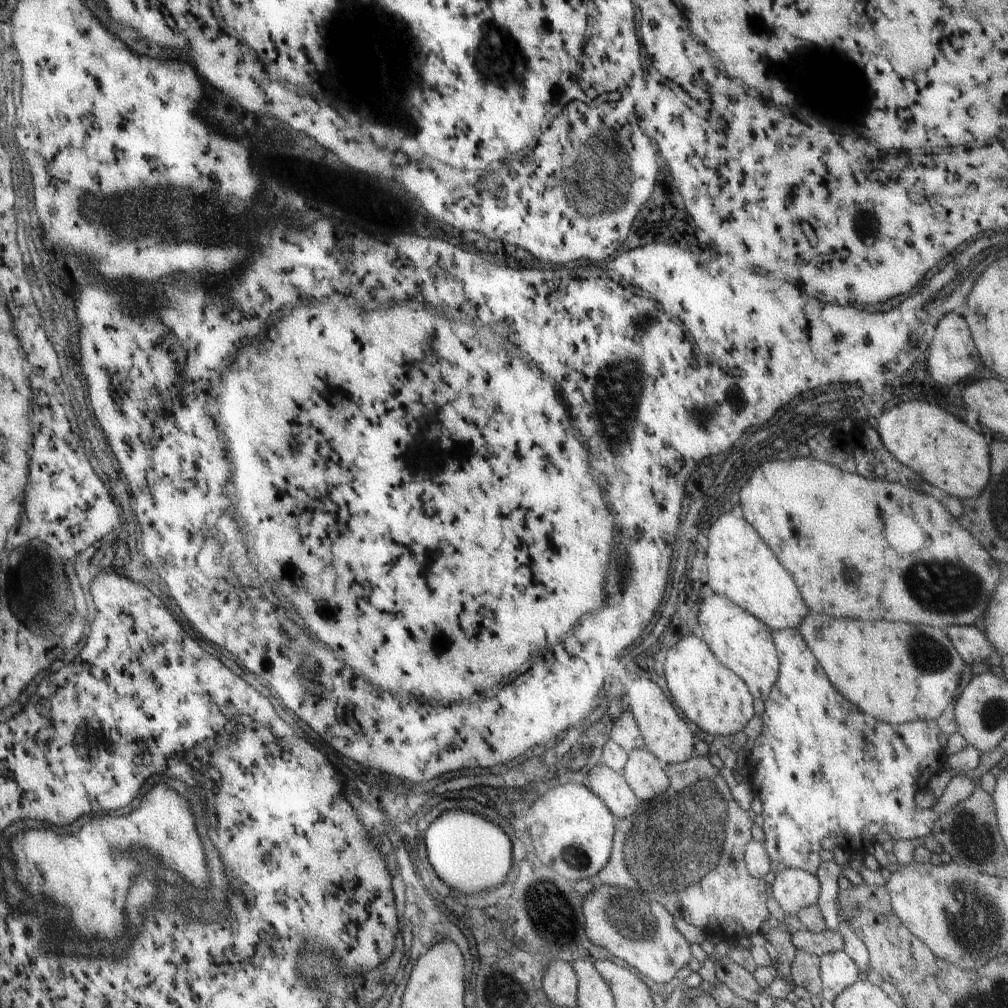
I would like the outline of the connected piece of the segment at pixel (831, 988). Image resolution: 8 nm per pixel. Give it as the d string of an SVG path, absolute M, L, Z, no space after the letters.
M843 949L822 954L818 957L817 968L821 998L830 1003L839 992L858 979L859 970Z

